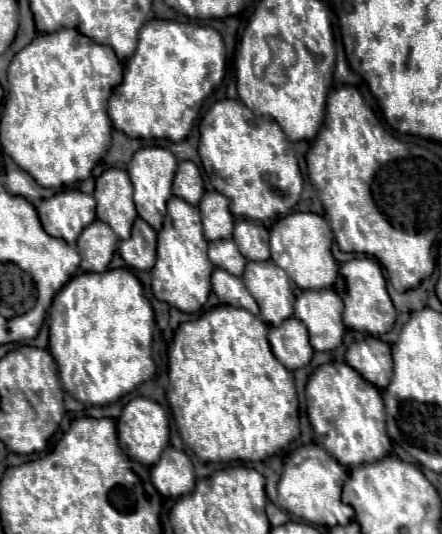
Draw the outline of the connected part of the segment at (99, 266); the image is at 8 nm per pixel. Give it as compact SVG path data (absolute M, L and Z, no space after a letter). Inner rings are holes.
M91 222L91 226L87 226L77 240L81 268L87 272L105 272L113 258L117 242L119 238L105 222Z

